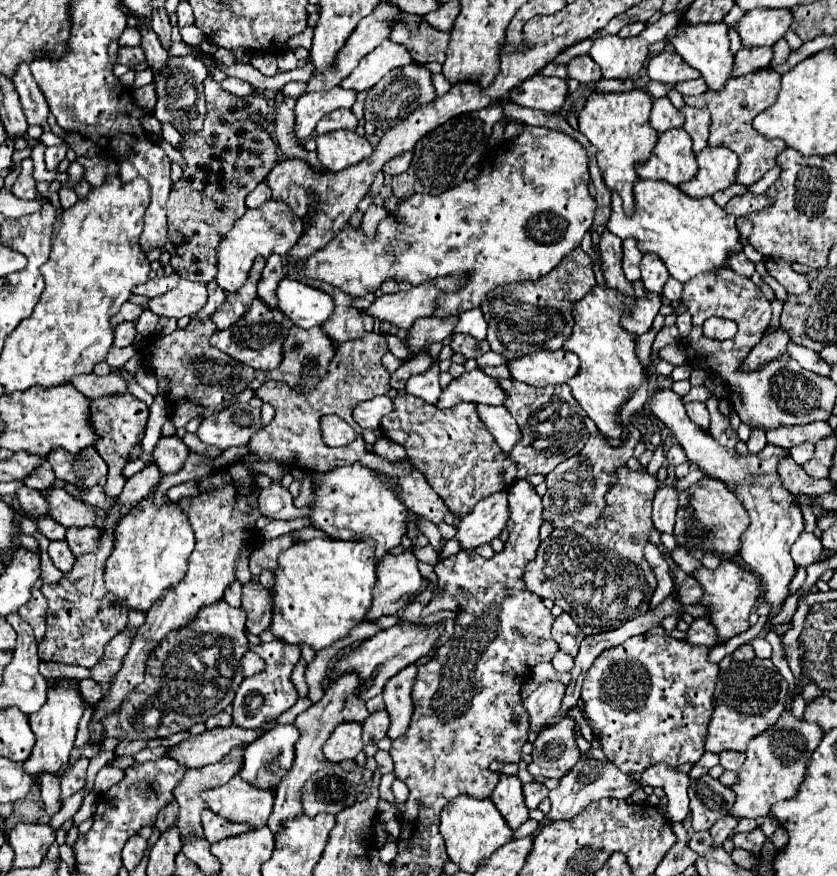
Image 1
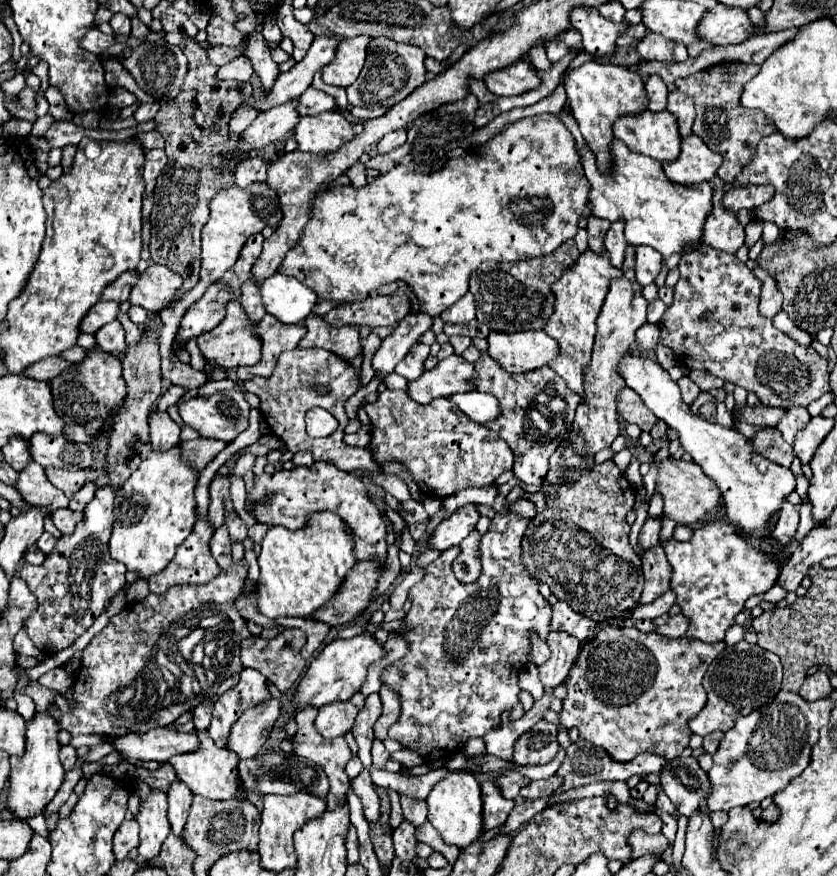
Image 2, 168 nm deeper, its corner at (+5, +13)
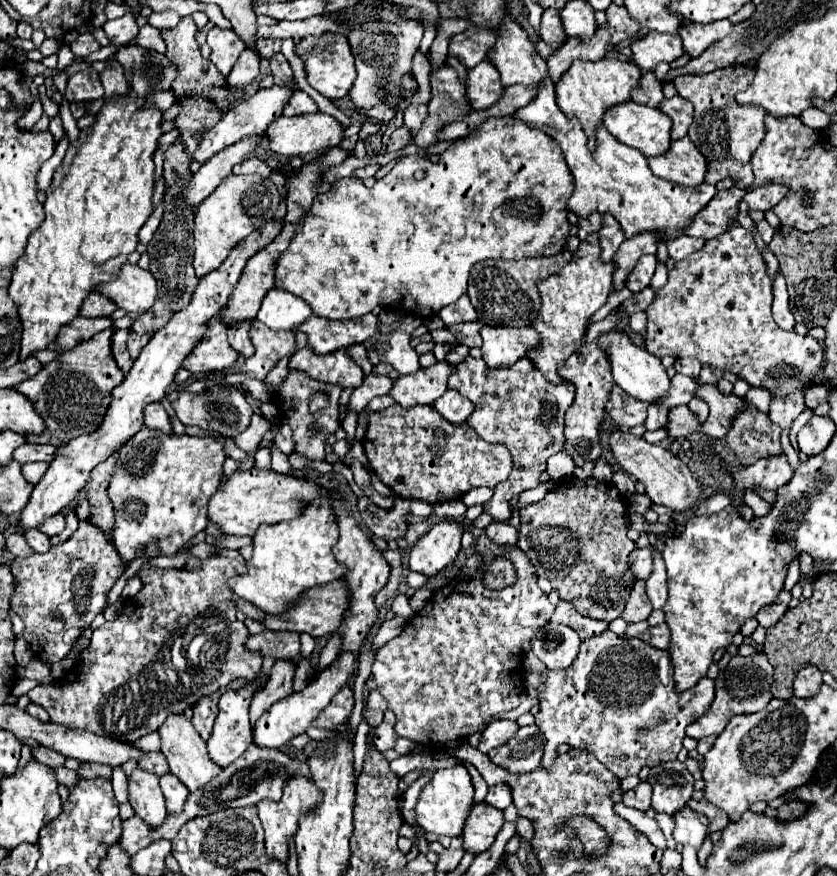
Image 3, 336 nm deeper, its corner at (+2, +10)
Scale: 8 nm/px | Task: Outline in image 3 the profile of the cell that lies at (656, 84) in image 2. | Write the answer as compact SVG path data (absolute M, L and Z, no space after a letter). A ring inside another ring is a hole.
M644 72L642 74L642 80L640 80L640 88L634 88L632 90L632 102L658 108L662 100L664 100L662 80L658 80L654 76L654 72Z

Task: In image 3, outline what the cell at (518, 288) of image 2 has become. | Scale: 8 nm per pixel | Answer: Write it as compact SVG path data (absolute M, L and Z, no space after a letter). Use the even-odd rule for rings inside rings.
M564 250L562 254L550 258L526 258L526 260L484 260L472 266L468 280L468 298L472 300L478 320L484 326L532 326L542 308L542 298L538 294L538 280L546 280L572 262L574 252Z

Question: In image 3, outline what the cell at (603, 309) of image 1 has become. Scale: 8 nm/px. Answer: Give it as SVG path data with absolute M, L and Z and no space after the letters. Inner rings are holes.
M592 234L592 238L580 242L574 260L568 266L564 266L558 274L538 282L538 290L542 296L542 310L538 312L538 320L534 320L534 328L540 334L542 342L538 350L530 352L530 358L534 360L538 370L542 370L546 378L550 378L550 382L554 384L566 382L558 374L558 370L570 356L578 354L582 338L590 324L590 316L608 300L608 294L612 290L612 274L614 264L602 262L598 234Z

